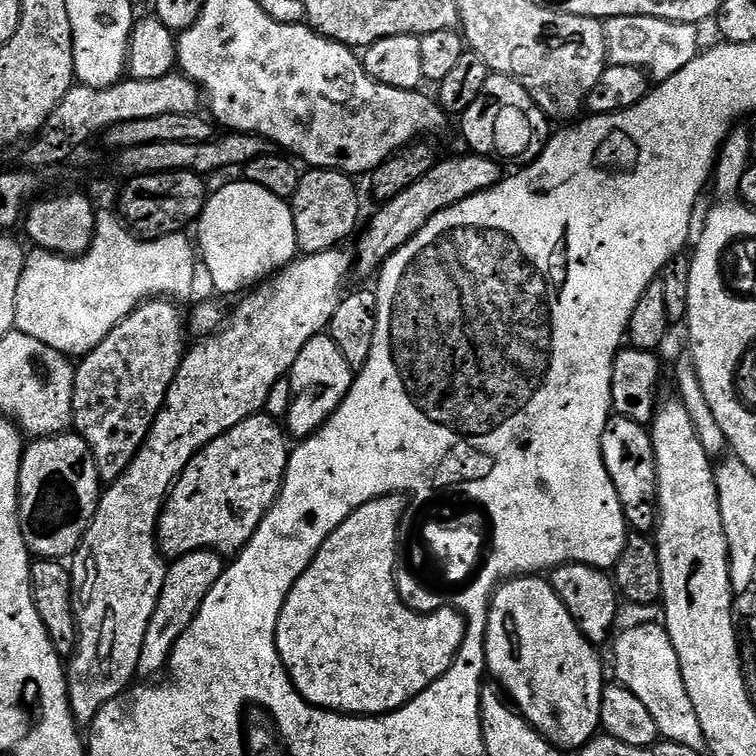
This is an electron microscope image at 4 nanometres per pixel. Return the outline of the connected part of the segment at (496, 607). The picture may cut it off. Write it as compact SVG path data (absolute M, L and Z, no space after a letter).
M521 574L505 580L496 589L488 614L488 672L500 679L499 687L543 736L561 750L579 750L597 735L601 727L600 711L606 687L604 664L595 646L587 640L589 637L569 601L561 595L555 583L552 585L542 577L540 574Z

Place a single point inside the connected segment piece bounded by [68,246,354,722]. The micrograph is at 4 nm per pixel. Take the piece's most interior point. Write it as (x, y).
(227, 378)

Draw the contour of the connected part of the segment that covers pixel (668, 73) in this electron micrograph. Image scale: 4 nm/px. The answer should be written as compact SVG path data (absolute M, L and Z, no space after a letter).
M622 16L619 17L620 44L613 43L610 48L610 56L617 64L633 64L636 68L653 70L656 68L655 79L657 81L669 80L686 62L694 62L694 58L702 51L700 44L700 28L694 24L684 24L682 21L669 20L662 16Z

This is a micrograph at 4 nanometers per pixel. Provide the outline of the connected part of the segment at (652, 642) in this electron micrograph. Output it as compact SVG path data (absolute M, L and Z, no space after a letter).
M633 623L620 636L616 652L628 663L632 676L637 680L639 691L654 705L663 731L668 732L673 741L700 746L705 743L705 732L698 718L698 710L692 701L692 689L684 677L684 667L680 664L680 651L677 650L672 634L663 623Z

